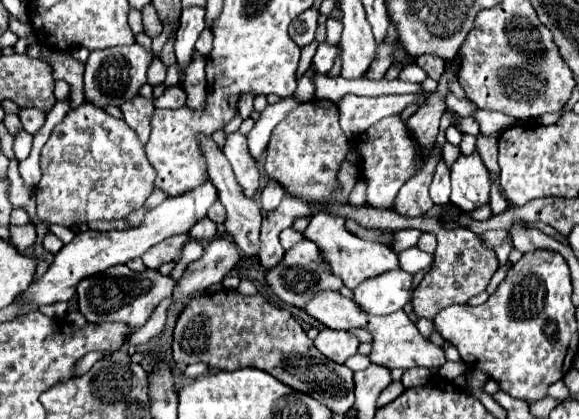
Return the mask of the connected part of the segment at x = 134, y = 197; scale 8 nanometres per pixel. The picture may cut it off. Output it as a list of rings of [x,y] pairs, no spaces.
[[[84,103],[70,111],[62,123],[58,123],[42,149],[42,181],[36,185],[36,205],[38,217],[48,223],[58,223],[64,227],[76,223],[88,223],[96,219],[124,219],[134,209],[140,209],[148,195],[154,191],[156,173],[146,159],[144,145],[132,133],[124,119],[114,119],[100,107]]]

